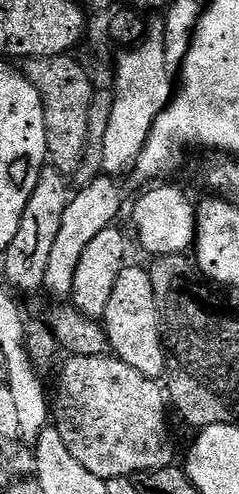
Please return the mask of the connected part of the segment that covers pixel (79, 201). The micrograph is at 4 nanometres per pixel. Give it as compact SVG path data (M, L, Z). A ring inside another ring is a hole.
M100 177L82 191L77 191L70 198L67 209L63 213L63 225L59 225L59 234L55 237L55 246L51 249L51 257L47 257L47 273L45 274L44 290L46 293L63 301L73 294L75 271L82 260L83 251L95 237L106 228L112 228L117 223L117 214L121 211L121 191L114 180Z

